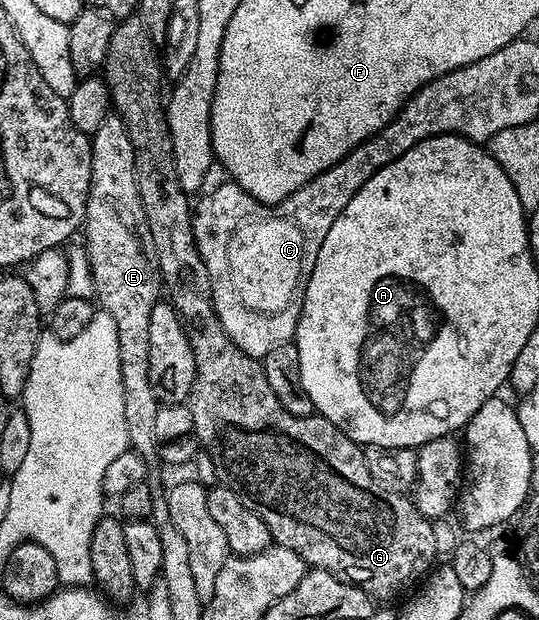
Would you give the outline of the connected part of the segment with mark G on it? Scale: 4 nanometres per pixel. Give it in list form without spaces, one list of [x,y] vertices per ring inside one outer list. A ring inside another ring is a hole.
[[[124,17],[117,22],[114,33],[110,37],[110,49],[106,49],[106,57],[104,58],[104,66],[102,68],[102,78],[108,84],[108,93],[111,102],[114,104],[115,114],[120,116],[121,121],[126,125],[126,133],[130,137],[130,145],[134,145],[134,161],[136,162],[136,180],[138,181],[138,189],[142,197],[142,205],[146,213],[146,221],[152,230],[154,237],[154,249],[156,256],[160,262],[160,278],[163,286],[166,288],[166,293],[170,296],[170,302],[176,311],[179,312],[180,318],[184,320],[188,336],[190,337],[190,345],[194,349],[194,365],[196,366],[196,380],[192,386],[192,394],[190,396],[190,406],[192,409],[192,425],[194,428],[195,438],[200,438],[205,448],[210,452],[216,463],[229,475],[231,482],[246,496],[247,502],[251,504],[255,510],[260,512],[262,518],[266,521],[266,525],[270,529],[273,540],[281,547],[289,547],[294,549],[294,553],[298,553],[304,559],[305,564],[309,568],[319,569],[321,571],[331,571],[333,575],[340,576],[346,583],[353,583],[356,587],[361,587],[368,592],[373,600],[392,599],[404,586],[407,585],[411,579],[419,580],[437,562],[436,559],[436,531],[433,520],[428,519],[423,515],[415,502],[407,494],[398,491],[389,491],[388,488],[382,486],[370,473],[370,469],[364,460],[364,447],[356,443],[350,436],[345,435],[340,428],[335,427],[334,424],[325,419],[319,413],[310,415],[295,415],[290,413],[278,401],[278,397],[274,397],[274,389],[270,389],[270,381],[266,381],[266,373],[264,372],[264,365],[261,360],[255,359],[254,356],[246,354],[242,349],[238,349],[234,345],[234,341],[226,333],[226,329],[220,324],[220,318],[216,315],[214,309],[214,301],[212,300],[212,282],[210,281],[210,273],[206,269],[206,261],[202,261],[202,253],[198,253],[198,245],[196,238],[192,232],[192,212],[194,210],[193,204],[190,202],[189,192],[182,189],[182,185],[178,181],[178,169],[174,165],[174,141],[170,137],[170,129],[168,128],[168,116],[166,114],[166,103],[162,98],[160,99],[160,79],[162,80],[162,55],[158,50],[157,40],[152,38],[152,34],[146,29],[146,25],[138,17]]]

